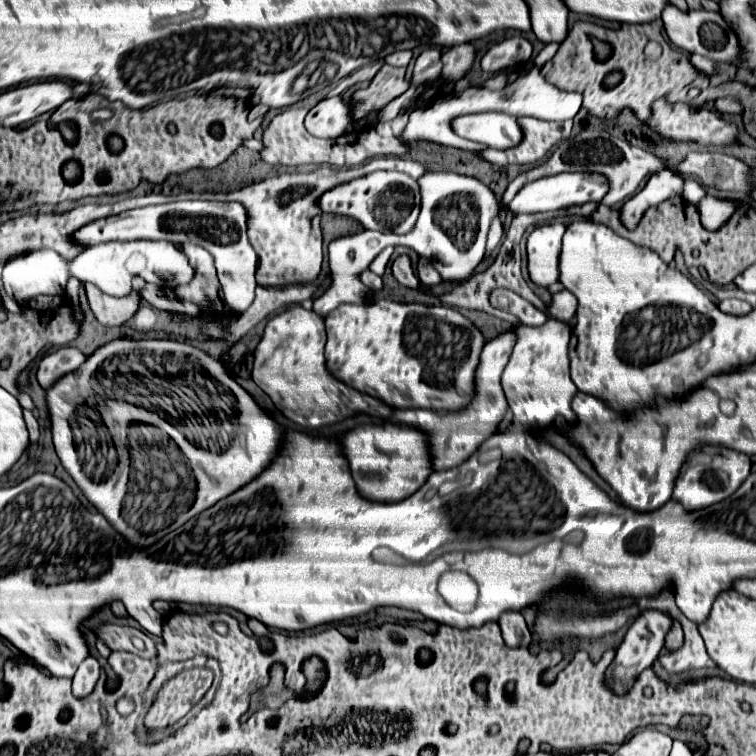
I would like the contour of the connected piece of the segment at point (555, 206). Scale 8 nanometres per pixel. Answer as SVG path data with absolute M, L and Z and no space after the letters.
M573 172L573 174L555 174L543 180L535 180L531 184L525 184L515 198L511 200L511 206L507 206L513 214L519 212L547 212L547 210L561 210L569 206L579 206L587 202L601 202L607 194L609 186L605 176L593 174L593 172Z

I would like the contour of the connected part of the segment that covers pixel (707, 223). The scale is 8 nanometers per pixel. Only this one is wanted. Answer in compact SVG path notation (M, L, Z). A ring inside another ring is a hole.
M707 194L699 204L699 214L701 222L707 230L717 230L733 212L735 212L735 202L733 200L719 200L711 194Z

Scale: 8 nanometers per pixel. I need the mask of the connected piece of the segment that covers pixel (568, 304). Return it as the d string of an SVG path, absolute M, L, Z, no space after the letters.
M569 290L553 294L553 304L549 306L551 318L561 320L561 322L569 322L575 316L575 310L577 310L577 298Z

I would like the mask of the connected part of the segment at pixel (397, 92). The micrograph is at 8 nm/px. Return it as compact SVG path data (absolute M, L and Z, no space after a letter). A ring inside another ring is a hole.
M383 66L371 80L371 84L363 90L355 90L351 94L351 114L355 120L363 120L381 108L385 108L391 100L407 92L411 86L409 82L403 80L405 68L393 68L393 66Z

